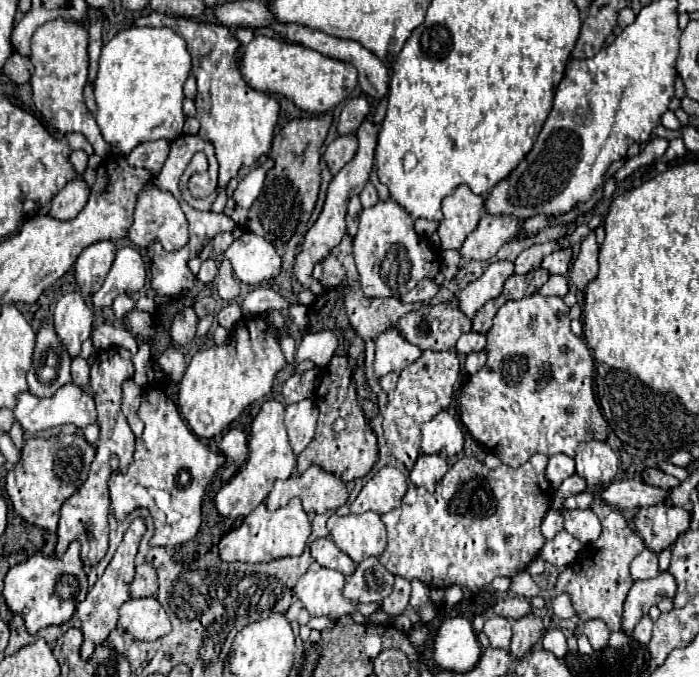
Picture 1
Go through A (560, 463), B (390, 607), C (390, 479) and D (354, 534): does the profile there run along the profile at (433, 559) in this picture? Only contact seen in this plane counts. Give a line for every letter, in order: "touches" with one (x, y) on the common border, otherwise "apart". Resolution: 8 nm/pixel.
A: touches (546, 475)
B: touches (402, 576)
C: touches (396, 506)
D: touches (386, 535)

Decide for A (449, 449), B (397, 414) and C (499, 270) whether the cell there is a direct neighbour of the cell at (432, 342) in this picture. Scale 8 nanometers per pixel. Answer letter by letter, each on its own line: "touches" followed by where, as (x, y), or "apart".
A: apart
B: touches (438, 351)
C: touches (463, 313)

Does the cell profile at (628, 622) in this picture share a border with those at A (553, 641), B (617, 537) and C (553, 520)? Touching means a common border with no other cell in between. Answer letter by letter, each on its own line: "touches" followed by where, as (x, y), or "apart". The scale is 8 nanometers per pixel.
A: apart
B: touches (623, 605)
C: apart

